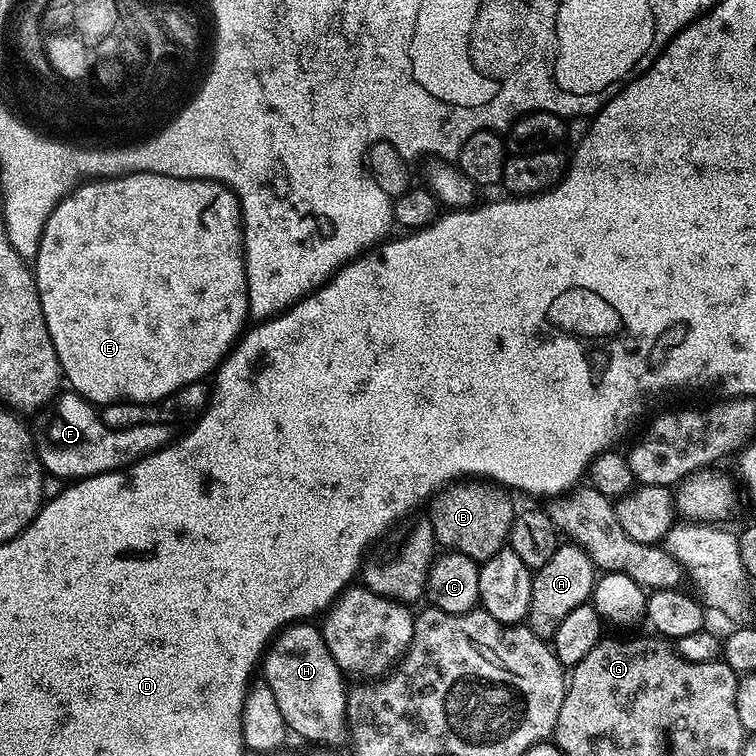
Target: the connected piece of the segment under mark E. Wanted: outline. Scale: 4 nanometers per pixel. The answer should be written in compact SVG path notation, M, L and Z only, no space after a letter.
M128 172L123 175L112 176L109 180L106 180L107 178L92 178L87 182L77 183L72 191L54 206L54 210L50 214L46 226L40 232L38 254L34 257L36 289L40 295L42 314L46 318L46 326L50 330L50 338L54 342L54 350L58 354L58 362L60 363L63 379L71 391L77 392L79 396L83 396L93 406L113 404L119 400L129 400L135 404L150 404L157 400L168 400L182 386L203 381L205 379L203 376L211 377L216 369L219 368L221 360L232 351L233 344L236 343L242 329L245 327L244 319L249 319L250 316L248 311L246 266L244 265L244 229L240 218L240 203L237 202L236 195L224 184L218 184L214 180L184 180L182 178L167 176L166 174L154 174L153 172Z

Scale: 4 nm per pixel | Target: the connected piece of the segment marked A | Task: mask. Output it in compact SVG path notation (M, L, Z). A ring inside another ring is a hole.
M575 542L557 543L550 560L541 568L535 569L532 577L527 627L531 628L534 634L551 638L558 630L558 622L562 622L562 618L566 618L570 610L580 604L589 603L597 587L596 576L598 577L598 569L583 546Z

